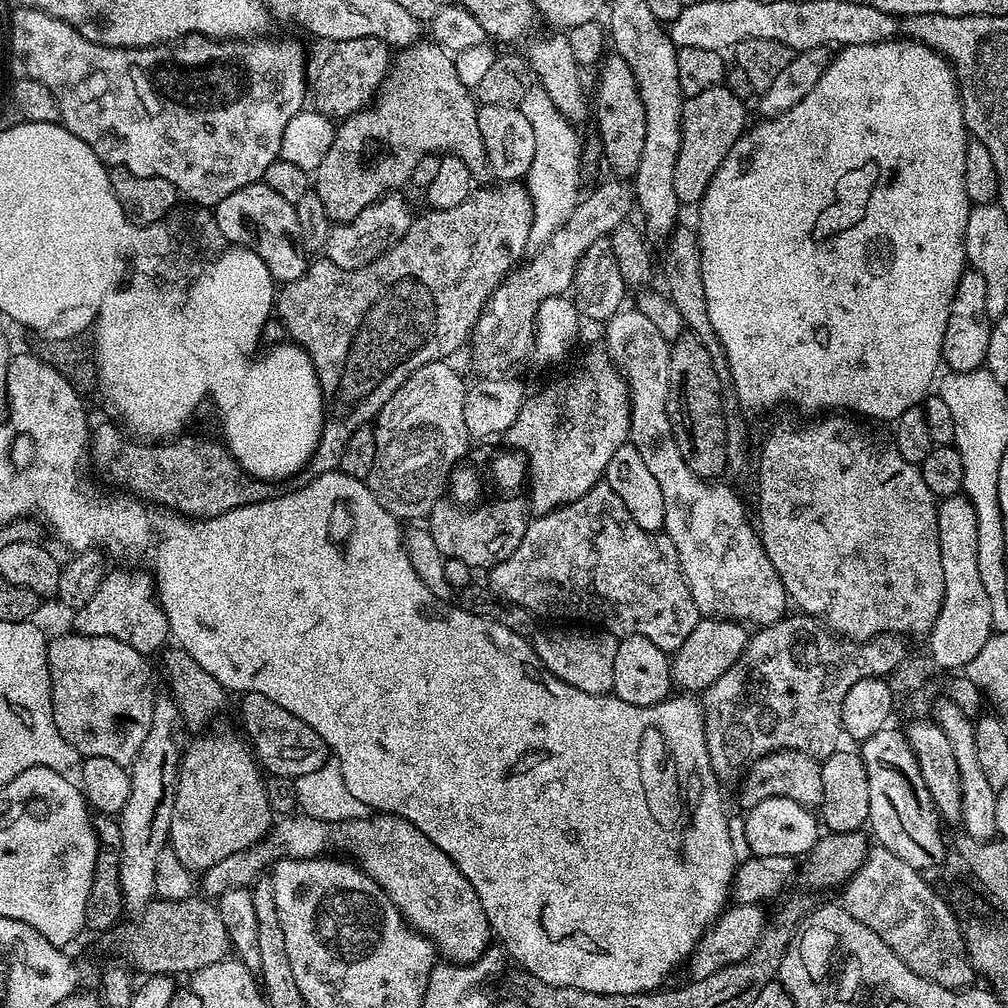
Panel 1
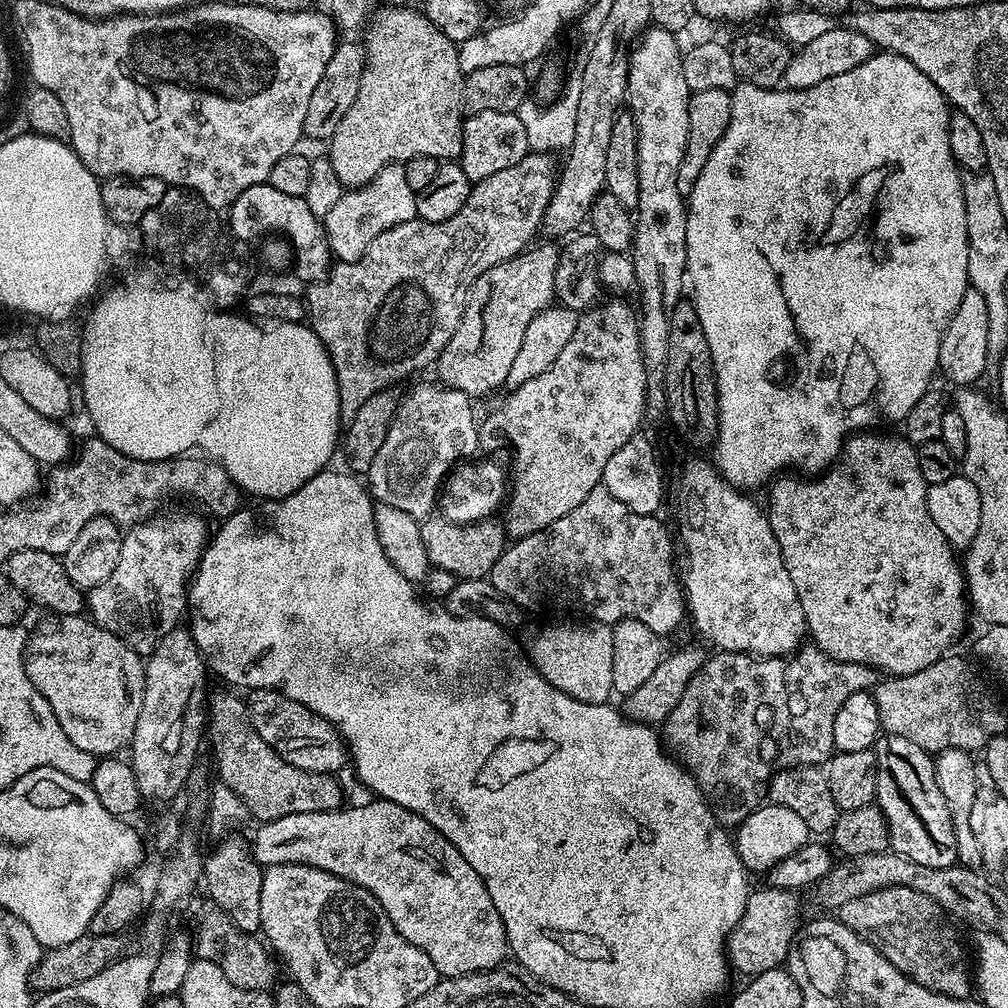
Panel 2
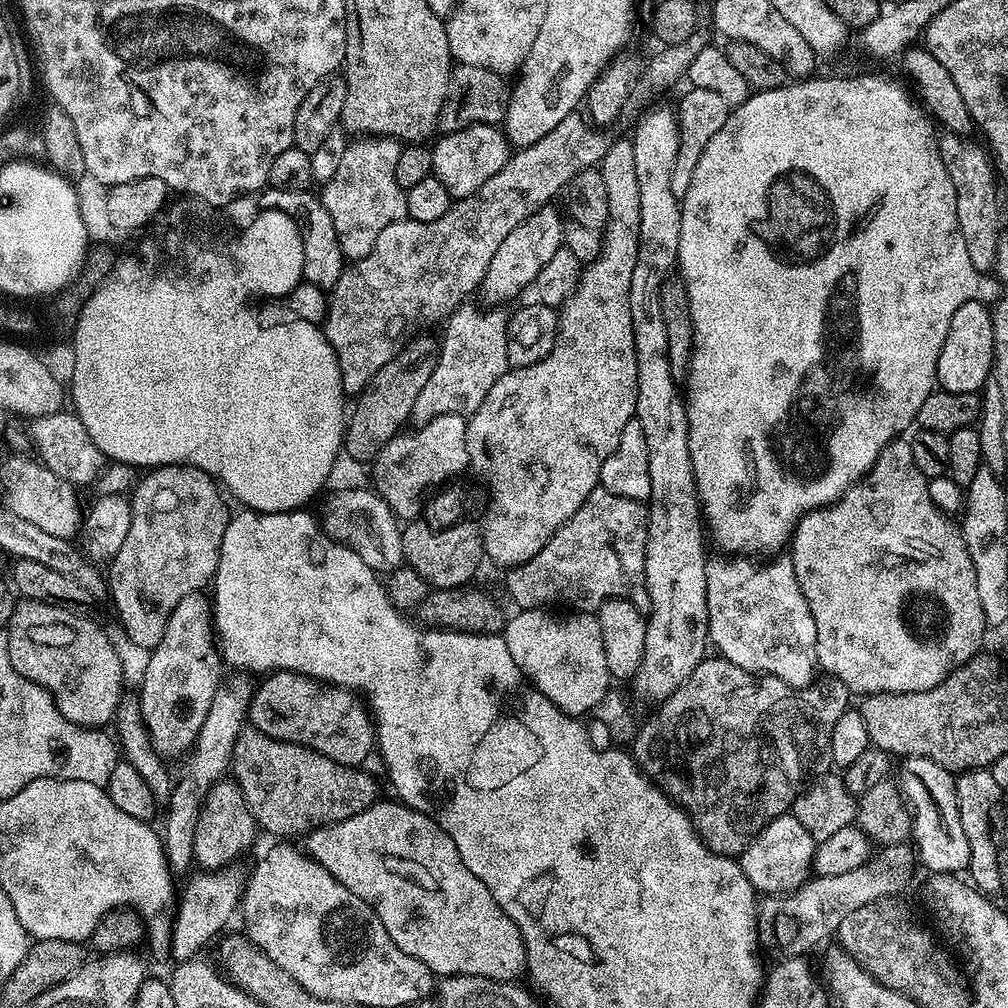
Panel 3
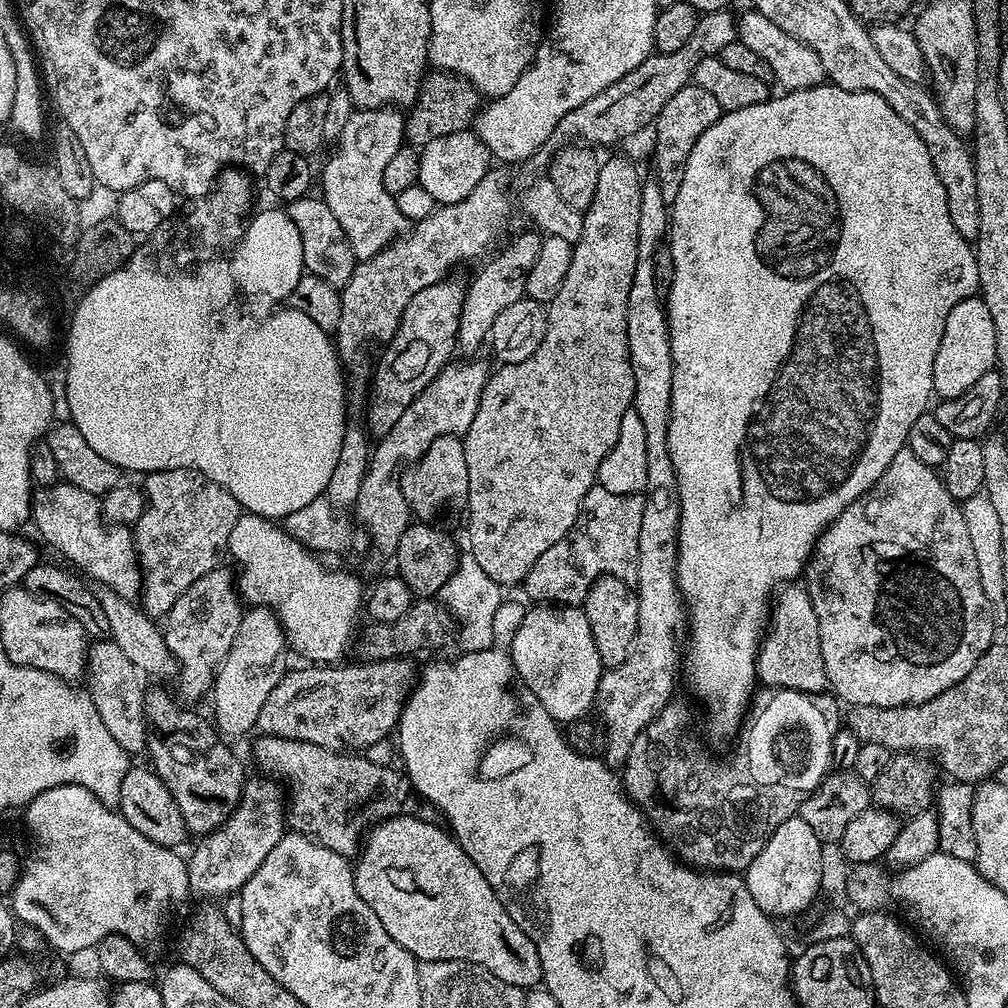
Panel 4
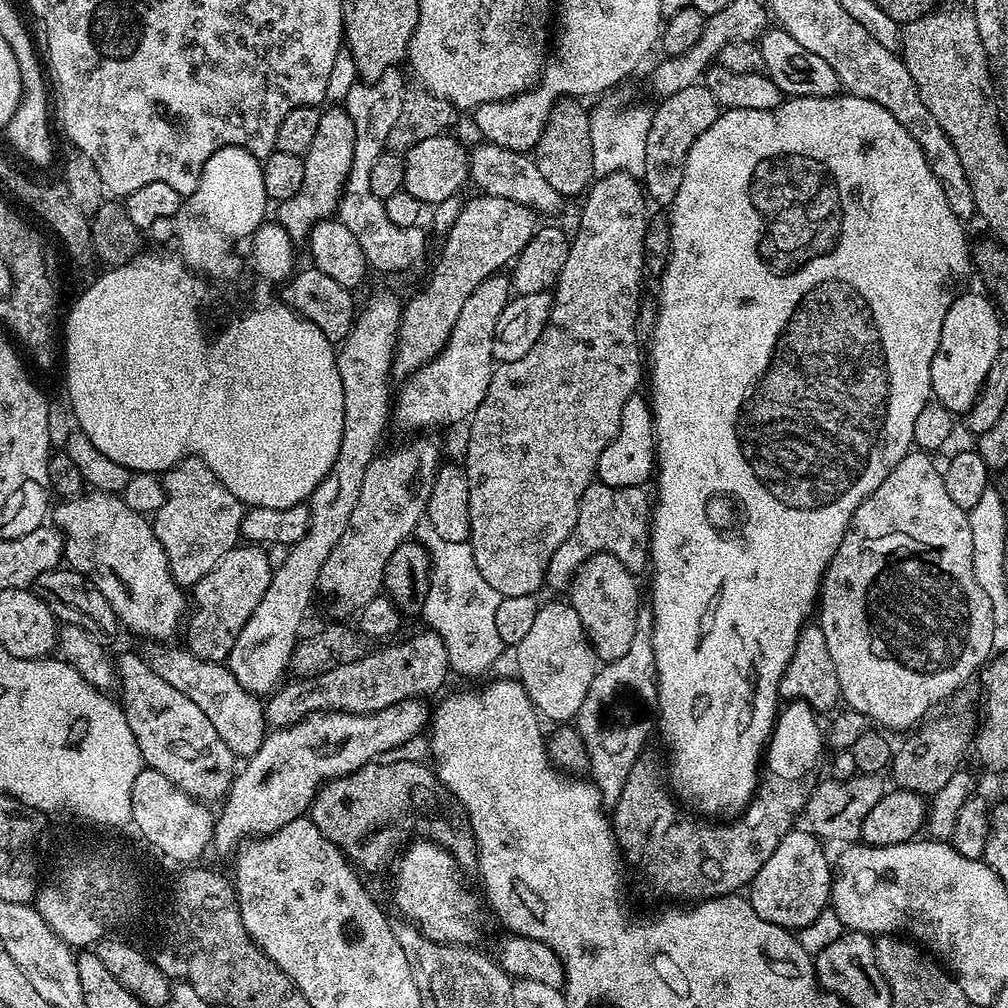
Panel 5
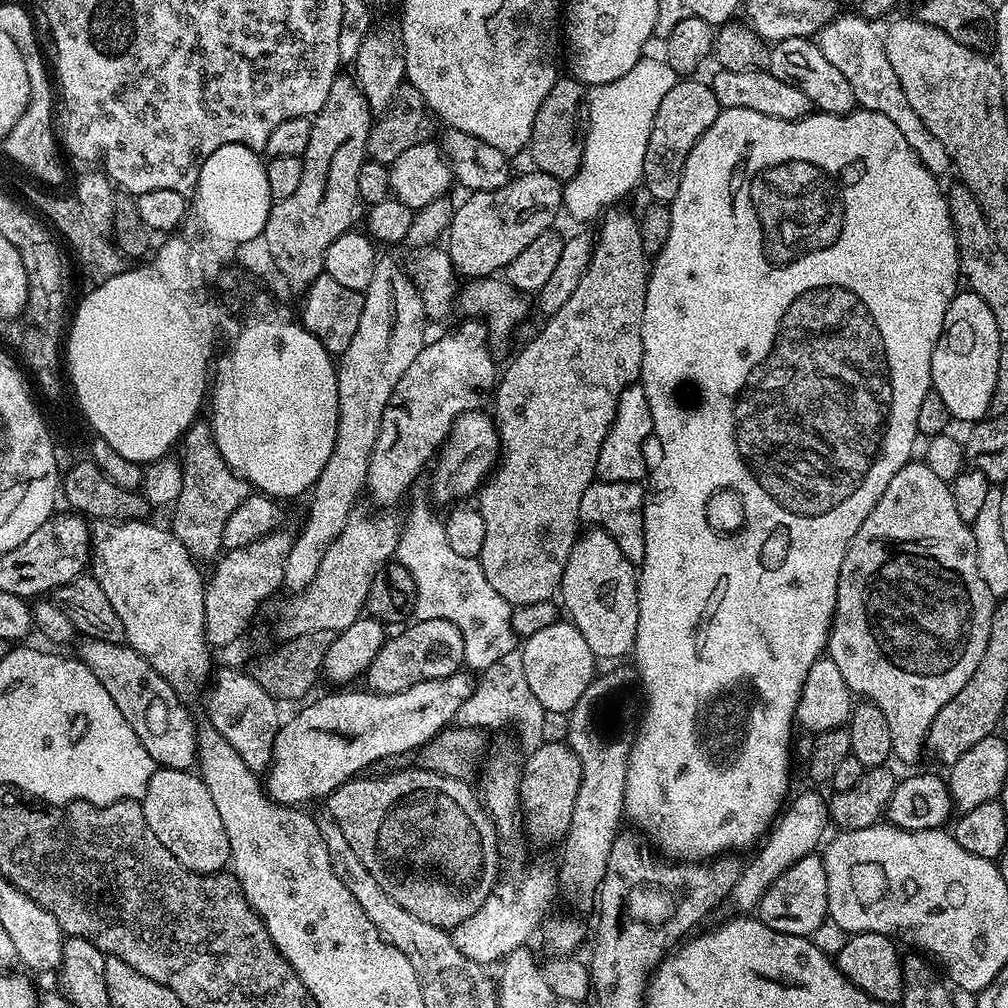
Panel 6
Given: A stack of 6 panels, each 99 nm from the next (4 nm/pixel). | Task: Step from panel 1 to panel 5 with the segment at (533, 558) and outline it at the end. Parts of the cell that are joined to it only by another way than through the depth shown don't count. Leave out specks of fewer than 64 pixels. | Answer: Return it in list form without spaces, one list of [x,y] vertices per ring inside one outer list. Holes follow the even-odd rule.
[[[594,482],[586,490],[586,494],[582,494],[580,505],[578,506],[578,522],[576,523],[576,531],[574,533],[575,543],[580,543],[580,548],[572,548],[573,546],[565,546],[560,548],[554,554],[554,558],[548,567],[548,575],[546,577],[547,587],[567,589],[572,583],[572,577],[575,576],[577,570],[592,556],[594,552],[608,552],[614,558],[618,558],[618,562],[622,562],[633,572],[640,574],[643,568],[647,569],[650,564],[650,496],[644,493],[643,487],[638,488],[619,488],[618,486],[606,486],[599,482]]]

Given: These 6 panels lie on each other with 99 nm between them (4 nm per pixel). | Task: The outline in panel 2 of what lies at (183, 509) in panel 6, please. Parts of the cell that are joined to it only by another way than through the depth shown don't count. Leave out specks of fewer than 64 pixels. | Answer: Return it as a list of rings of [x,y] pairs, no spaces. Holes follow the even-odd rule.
[[[196,512],[160,514],[129,527],[122,539],[118,566],[110,570],[106,582],[87,593],[86,612],[90,619],[126,642],[141,658],[151,656],[157,642],[173,632],[185,615],[188,585],[210,539],[205,517]]]

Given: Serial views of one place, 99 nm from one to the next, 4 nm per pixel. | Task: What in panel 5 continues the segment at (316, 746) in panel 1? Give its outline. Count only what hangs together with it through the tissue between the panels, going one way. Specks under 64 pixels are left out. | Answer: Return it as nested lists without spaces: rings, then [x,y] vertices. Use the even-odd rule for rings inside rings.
[[[425,631],[361,660],[337,663],[320,676],[296,678],[291,681],[293,684],[277,687],[266,700],[267,723],[278,729],[297,724],[315,712],[380,712],[404,700],[424,698],[427,692],[438,691],[450,675],[447,648],[439,633]]]

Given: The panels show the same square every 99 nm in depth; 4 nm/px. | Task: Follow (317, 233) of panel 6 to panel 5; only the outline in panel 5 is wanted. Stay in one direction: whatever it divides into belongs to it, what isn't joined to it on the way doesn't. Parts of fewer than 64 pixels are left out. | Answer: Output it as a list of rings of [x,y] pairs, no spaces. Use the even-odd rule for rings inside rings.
[[[340,106],[325,107],[320,114],[314,142],[310,142],[310,150],[303,155],[306,175],[302,181],[302,190],[298,190],[294,198],[279,201],[277,208],[280,209],[274,216],[275,223],[283,228],[289,240],[307,241],[316,225],[337,215],[340,199],[344,193],[344,184],[348,180],[354,162],[355,142],[354,122],[347,111]]]

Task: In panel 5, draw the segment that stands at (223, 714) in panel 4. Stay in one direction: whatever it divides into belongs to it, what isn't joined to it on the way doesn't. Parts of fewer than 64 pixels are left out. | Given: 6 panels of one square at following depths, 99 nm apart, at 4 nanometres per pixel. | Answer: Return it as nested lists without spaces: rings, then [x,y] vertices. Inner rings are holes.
[[[336,460],[334,466],[330,466],[320,485],[313,490],[310,497],[309,528],[305,536],[285,551],[288,553],[284,561],[272,573],[271,586],[240,631],[238,642],[234,642],[228,655],[227,668],[246,691],[255,694],[271,693],[281,683],[280,675],[289,671],[292,651],[296,649],[301,635],[300,623],[308,612],[312,595],[318,592],[322,566],[326,558],[330,558],[338,538],[342,538],[350,522],[350,514],[354,514],[354,506],[358,506],[358,490],[362,490],[362,480],[356,480],[352,492],[342,488],[342,460]],[[338,520],[346,522],[340,524]]]

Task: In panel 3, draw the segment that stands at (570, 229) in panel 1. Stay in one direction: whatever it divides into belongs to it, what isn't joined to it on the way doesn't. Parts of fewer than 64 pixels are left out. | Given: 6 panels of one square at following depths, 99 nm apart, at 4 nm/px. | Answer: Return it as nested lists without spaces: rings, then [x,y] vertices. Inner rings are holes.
[[[472,303],[460,304],[445,321],[434,371],[414,402],[411,419],[415,423],[421,424],[446,413],[472,415],[502,374],[510,370],[509,313],[502,308],[485,308],[483,311]]]

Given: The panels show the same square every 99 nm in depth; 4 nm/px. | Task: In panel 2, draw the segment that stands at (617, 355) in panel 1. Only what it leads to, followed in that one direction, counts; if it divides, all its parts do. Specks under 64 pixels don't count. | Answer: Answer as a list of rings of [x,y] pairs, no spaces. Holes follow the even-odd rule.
[[[688,460],[680,472],[680,536],[684,539],[684,552],[688,557],[684,564],[688,569],[682,572],[682,587],[686,595],[686,606],[696,622],[696,628],[715,647],[722,652],[746,652],[754,656],[778,656],[788,658],[801,647],[806,636],[806,625],[802,614],[802,602],[798,602],[798,590],[794,590],[794,582],[790,582],[790,573],[786,571],[786,562],[780,553],[778,542],[774,538],[774,530],[770,530],[765,509],[751,500],[751,495],[741,489],[732,487],[720,474],[715,463],[704,460]]]

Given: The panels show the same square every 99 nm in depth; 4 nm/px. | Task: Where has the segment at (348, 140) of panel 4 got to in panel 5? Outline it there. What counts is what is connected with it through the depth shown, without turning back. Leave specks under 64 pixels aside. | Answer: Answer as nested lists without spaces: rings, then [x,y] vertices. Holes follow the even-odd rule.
[[[399,67],[388,68],[382,78],[371,82],[358,82],[350,90],[346,101],[346,111],[354,122],[354,162],[344,184],[344,193],[340,199],[338,219],[340,223],[358,238],[358,246],[362,246],[362,254],[366,254],[369,269],[380,272],[404,272],[411,264],[416,264],[424,256],[428,248],[428,240],[424,237],[423,227],[403,228],[394,226],[390,218],[386,218],[384,201],[379,200],[370,190],[370,170],[374,162],[384,155],[390,130],[394,130],[394,122],[398,122],[398,113],[402,110],[402,98],[406,91],[404,76]]]

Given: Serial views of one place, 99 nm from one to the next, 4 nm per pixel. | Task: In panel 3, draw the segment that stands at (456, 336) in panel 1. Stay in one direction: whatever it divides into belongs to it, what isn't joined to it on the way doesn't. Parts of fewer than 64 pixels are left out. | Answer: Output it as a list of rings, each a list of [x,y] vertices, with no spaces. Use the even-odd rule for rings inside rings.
[[[573,114],[562,118],[550,134],[538,138],[530,146],[513,151],[509,155],[506,166],[490,178],[473,196],[457,199],[452,209],[438,222],[418,222],[417,220],[399,220],[382,234],[378,234],[378,242],[362,260],[353,260],[345,267],[338,282],[330,289],[328,317],[324,319],[322,331],[330,342],[334,354],[338,358],[340,377],[345,393],[359,394],[364,391],[374,374],[386,366],[421,330],[428,330],[431,324],[444,322],[460,304],[469,299],[472,291],[479,289],[484,282],[484,275],[490,266],[490,258],[498,251],[498,246],[506,239],[506,234],[514,230],[530,214],[542,207],[551,205],[556,195],[567,189],[568,183],[579,172],[599,165],[606,154],[609,137],[599,136],[596,132],[588,132],[590,124],[583,115]]]

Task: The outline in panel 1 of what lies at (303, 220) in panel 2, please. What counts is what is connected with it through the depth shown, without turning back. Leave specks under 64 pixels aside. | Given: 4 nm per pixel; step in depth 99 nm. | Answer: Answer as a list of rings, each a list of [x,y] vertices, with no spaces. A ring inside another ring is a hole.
[[[261,182],[242,186],[242,190],[234,190],[234,194],[229,194],[222,198],[222,202],[214,205],[214,215],[218,230],[231,243],[258,254],[273,281],[281,285],[289,284],[302,278],[308,269],[310,260],[302,247],[296,205],[286,202],[286,198],[270,190],[270,186]]]

